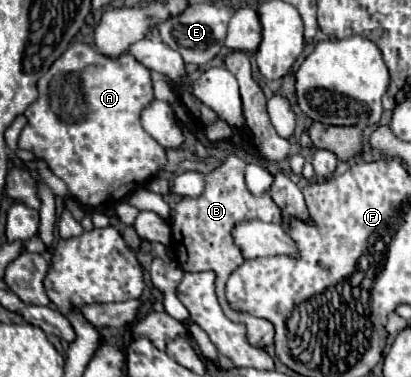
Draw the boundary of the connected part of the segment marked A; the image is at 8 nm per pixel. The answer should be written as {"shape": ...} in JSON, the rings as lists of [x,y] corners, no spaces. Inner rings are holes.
{"shape":[[[71,44],[49,68],[47,80],[39,80],[39,98],[25,110],[29,122],[21,130],[17,146],[45,160],[49,170],[67,184],[71,198],[81,206],[97,208],[103,206],[103,202],[117,202],[131,192],[131,188],[147,184],[149,178],[167,164],[165,148],[159,146],[139,122],[149,102],[153,102],[151,76],[133,54],[123,54],[113,60],[89,44]]]}

